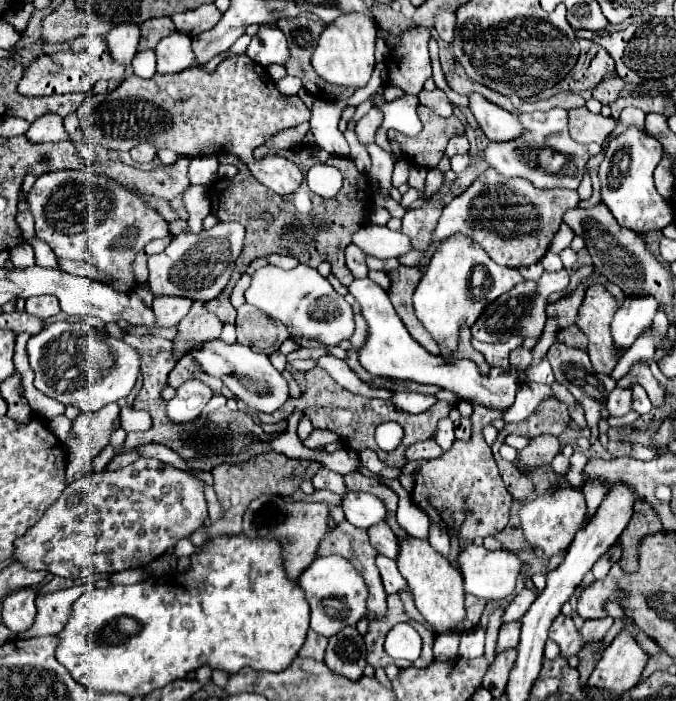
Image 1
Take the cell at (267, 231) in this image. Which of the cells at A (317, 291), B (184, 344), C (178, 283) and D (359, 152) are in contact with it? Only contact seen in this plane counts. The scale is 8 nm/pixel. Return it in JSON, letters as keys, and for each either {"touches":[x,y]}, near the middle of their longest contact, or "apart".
{"A":{"touches":[308,265]},"B":{"touches":[213,313]},"C":{"touches":[239,255]},"D":{"touches":[357,166]}}

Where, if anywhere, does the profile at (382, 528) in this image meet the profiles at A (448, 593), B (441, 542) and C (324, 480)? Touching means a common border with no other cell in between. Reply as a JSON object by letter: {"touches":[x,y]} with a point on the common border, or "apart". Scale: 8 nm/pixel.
{"A":{"touches":[397,549]},"B":"apart","C":"apart"}

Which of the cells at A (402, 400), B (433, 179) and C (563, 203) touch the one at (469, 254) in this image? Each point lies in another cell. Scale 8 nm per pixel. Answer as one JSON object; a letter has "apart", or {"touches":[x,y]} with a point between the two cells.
{"A":"apart","B":"apart","C":{"touches":[482,247]}}

